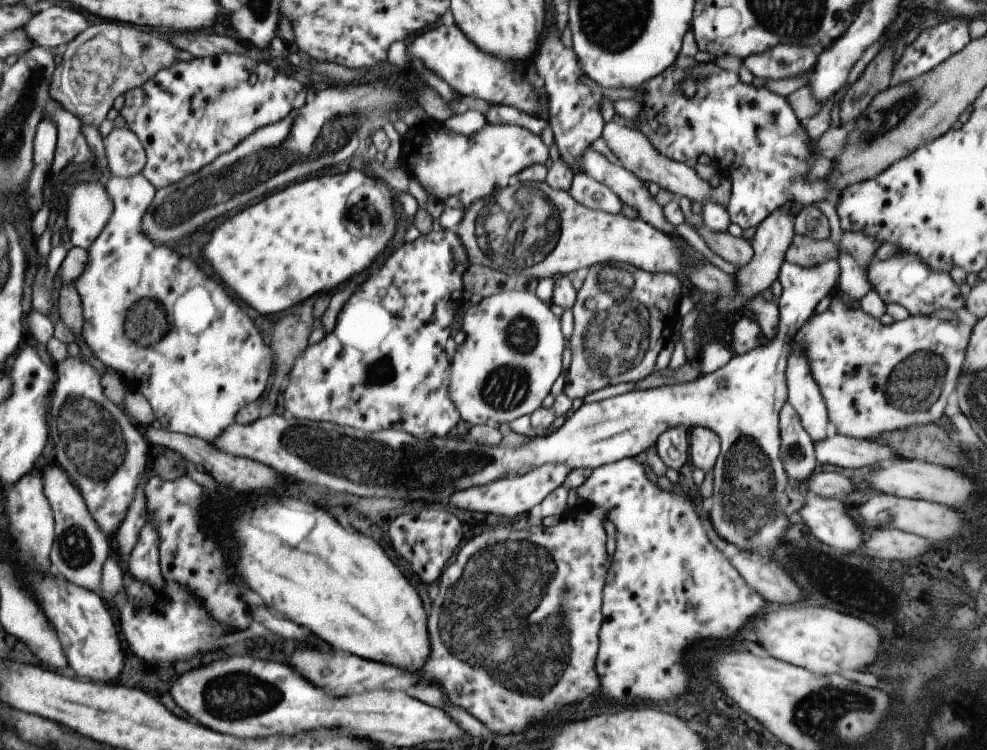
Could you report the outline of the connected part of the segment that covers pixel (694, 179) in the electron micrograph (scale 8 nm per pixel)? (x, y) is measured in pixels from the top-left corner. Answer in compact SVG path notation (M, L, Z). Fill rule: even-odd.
M613 121L605 123L601 131L601 138L603 138L605 146L613 153L613 156L621 162L621 166L631 174L634 174L640 181L653 182L659 188L668 190L671 194L686 197L694 206L703 202L703 200L715 200L717 204L721 204L725 208L729 200L730 188L733 184L725 173L722 174L718 186L709 186L708 181L699 178L693 168L661 156L640 130L626 128L623 121L617 124Z

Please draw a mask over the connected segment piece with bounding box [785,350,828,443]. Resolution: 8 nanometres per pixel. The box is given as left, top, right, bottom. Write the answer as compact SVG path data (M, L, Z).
M793 350L787 358L786 369L787 400L797 414L801 428L807 432L812 442L825 440L828 422L823 399L817 384L811 376L809 362L801 350Z

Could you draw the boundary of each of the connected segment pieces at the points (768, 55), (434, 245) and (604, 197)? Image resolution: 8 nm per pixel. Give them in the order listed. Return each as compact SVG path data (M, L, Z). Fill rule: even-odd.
M779 43L761 54L753 54L742 60L742 65L753 76L768 80L803 76L815 66L817 51L811 45Z
M454 229L450 230L435 230L429 234L419 235L413 241L405 241L398 247L391 256L377 268L377 272L369 274L369 278L359 284L353 294L349 296L349 300L345 302L345 306L341 308L341 312L337 315L337 322L335 328L324 335L322 338L313 344L307 345L301 356L295 358L293 366L288 373L288 382L284 383L284 390L281 391L279 399L279 411L283 412L286 416L293 419L305 419L317 423L333 423L337 426L348 426L356 429L365 430L365 432L373 432L381 429L395 428L405 431L407 434L417 438L418 441L429 441L431 439L443 438L457 424L460 419L459 412L447 394L447 386L449 386L449 360L445 364L445 342L447 337L450 336L449 324L453 320L457 310L462 302L462 293L464 291L461 278L463 272L468 267L467 252L461 246L459 236L454 233Z
M574 173L568 193L577 204L589 210L619 214L623 206L621 200L607 186L583 173Z

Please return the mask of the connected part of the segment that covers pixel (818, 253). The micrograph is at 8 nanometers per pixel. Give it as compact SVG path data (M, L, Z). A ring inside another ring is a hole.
M794 234L784 252L785 262L800 267L821 264L826 260L836 260L839 252L829 239L815 240L805 235Z

